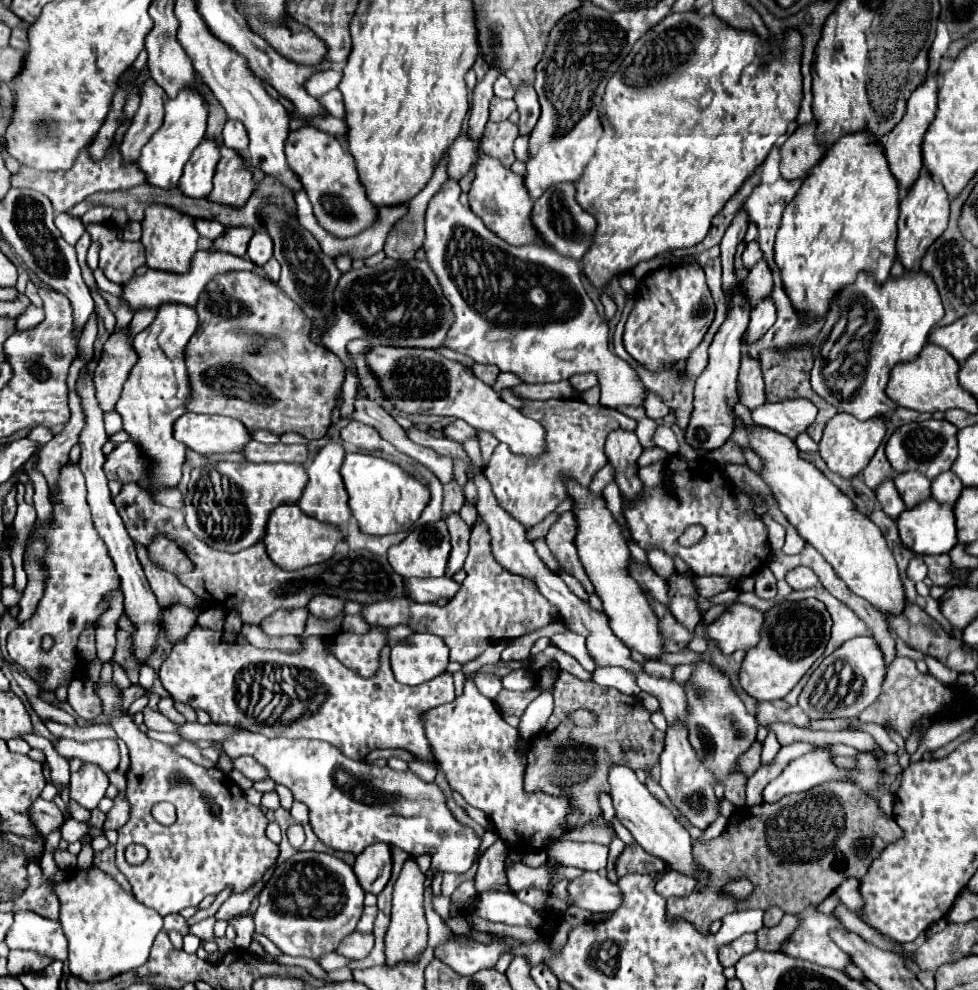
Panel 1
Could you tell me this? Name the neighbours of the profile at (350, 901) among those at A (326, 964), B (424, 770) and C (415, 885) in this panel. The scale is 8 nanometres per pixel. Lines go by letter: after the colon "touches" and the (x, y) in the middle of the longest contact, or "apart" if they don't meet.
A: touches (325, 953)
B: apart
C: apart

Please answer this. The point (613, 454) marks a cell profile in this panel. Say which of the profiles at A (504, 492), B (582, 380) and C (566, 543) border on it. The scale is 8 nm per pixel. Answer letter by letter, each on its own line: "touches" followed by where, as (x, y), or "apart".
A: touches (610, 433)
B: apart
C: apart

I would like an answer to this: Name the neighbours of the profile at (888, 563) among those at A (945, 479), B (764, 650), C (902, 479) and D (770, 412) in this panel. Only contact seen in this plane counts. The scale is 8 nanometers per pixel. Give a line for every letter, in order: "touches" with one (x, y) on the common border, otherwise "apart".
A: apart
B: apart
C: apart
D: touches (776, 431)

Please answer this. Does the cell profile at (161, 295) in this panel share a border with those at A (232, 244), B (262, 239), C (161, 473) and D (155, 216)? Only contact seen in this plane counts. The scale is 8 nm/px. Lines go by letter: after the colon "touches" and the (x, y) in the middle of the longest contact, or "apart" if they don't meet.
A: touches (229, 253)
B: touches (252, 262)
C: touches (175, 303)
D: touches (176, 273)

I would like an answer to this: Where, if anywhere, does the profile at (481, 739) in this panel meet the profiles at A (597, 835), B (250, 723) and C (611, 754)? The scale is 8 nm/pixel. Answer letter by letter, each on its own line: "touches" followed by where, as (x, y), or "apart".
A: touches (563, 833)
B: touches (424, 727)
C: touches (534, 791)

